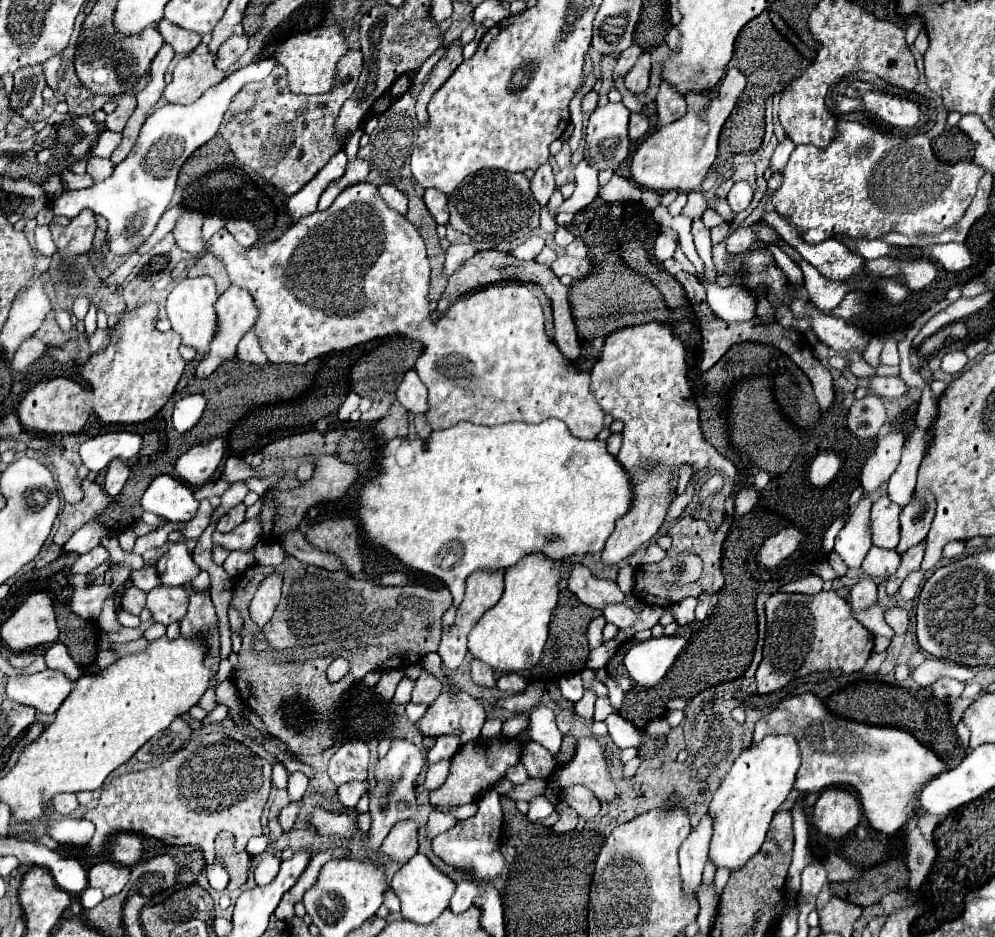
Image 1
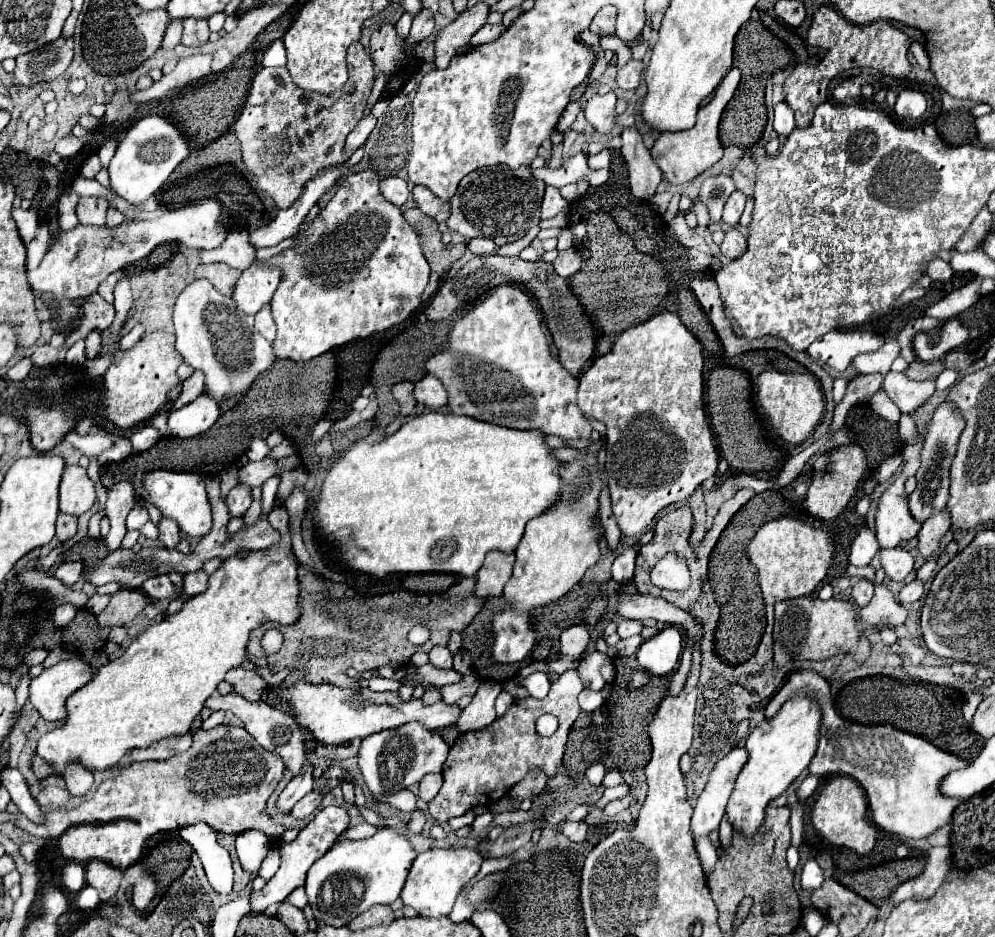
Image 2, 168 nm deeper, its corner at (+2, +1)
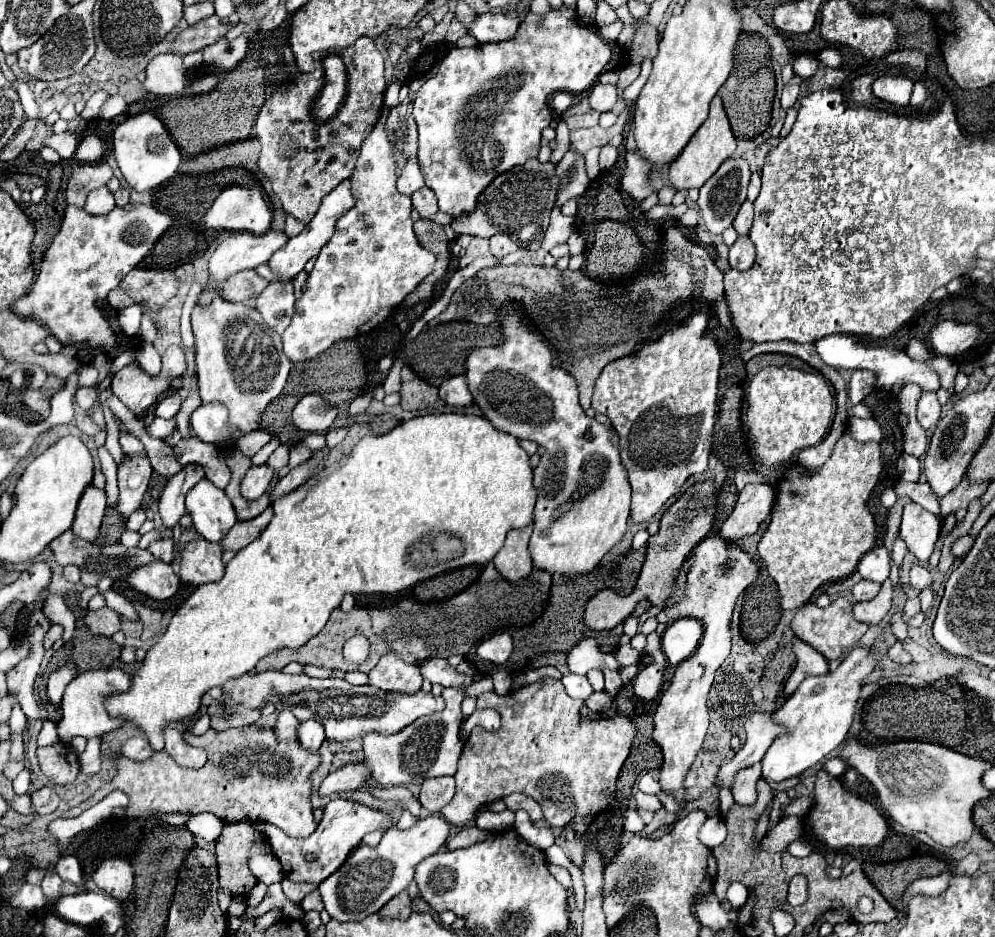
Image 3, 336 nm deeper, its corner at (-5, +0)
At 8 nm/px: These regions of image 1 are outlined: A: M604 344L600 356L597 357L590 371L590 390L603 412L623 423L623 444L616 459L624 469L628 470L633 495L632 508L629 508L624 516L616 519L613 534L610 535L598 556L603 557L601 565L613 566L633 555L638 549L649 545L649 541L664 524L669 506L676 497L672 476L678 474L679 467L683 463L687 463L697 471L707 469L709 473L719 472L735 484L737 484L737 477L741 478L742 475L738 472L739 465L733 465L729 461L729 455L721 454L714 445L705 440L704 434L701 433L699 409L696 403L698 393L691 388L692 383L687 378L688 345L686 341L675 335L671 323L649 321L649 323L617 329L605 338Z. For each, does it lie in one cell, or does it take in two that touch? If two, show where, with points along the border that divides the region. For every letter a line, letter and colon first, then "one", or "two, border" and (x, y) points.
A: one

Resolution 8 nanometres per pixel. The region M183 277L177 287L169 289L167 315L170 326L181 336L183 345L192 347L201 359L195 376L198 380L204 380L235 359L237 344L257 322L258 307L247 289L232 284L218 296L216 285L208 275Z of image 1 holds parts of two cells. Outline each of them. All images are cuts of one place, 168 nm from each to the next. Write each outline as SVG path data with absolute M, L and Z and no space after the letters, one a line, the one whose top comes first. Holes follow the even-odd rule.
M187 275L183 276L184 279L177 285L169 289L169 297L167 297L167 315L169 315L170 326L172 329L181 336L183 345L192 347L197 352L198 358L202 359L209 354L210 345L218 330L218 316L215 310L218 294L216 292L216 285L211 277L208 275L190 278Z
M233 284L221 296L218 296L215 310L218 316L218 330L211 342L209 354L200 360L195 371L198 380L210 377L218 369L225 367L225 364L231 363L235 359L237 344L247 331L252 330L258 318L258 307L251 293L248 293L247 289Z

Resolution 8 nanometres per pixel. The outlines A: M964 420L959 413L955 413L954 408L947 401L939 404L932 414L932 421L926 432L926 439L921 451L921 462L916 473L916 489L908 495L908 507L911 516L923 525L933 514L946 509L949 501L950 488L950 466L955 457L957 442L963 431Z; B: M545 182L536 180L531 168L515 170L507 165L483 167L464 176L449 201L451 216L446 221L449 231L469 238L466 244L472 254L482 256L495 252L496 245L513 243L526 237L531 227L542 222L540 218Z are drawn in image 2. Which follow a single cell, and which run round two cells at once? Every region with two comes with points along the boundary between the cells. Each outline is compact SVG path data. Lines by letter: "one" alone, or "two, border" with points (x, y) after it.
A: one
B: two, border (470, 239), (482, 236), (489, 238), (495, 245)

